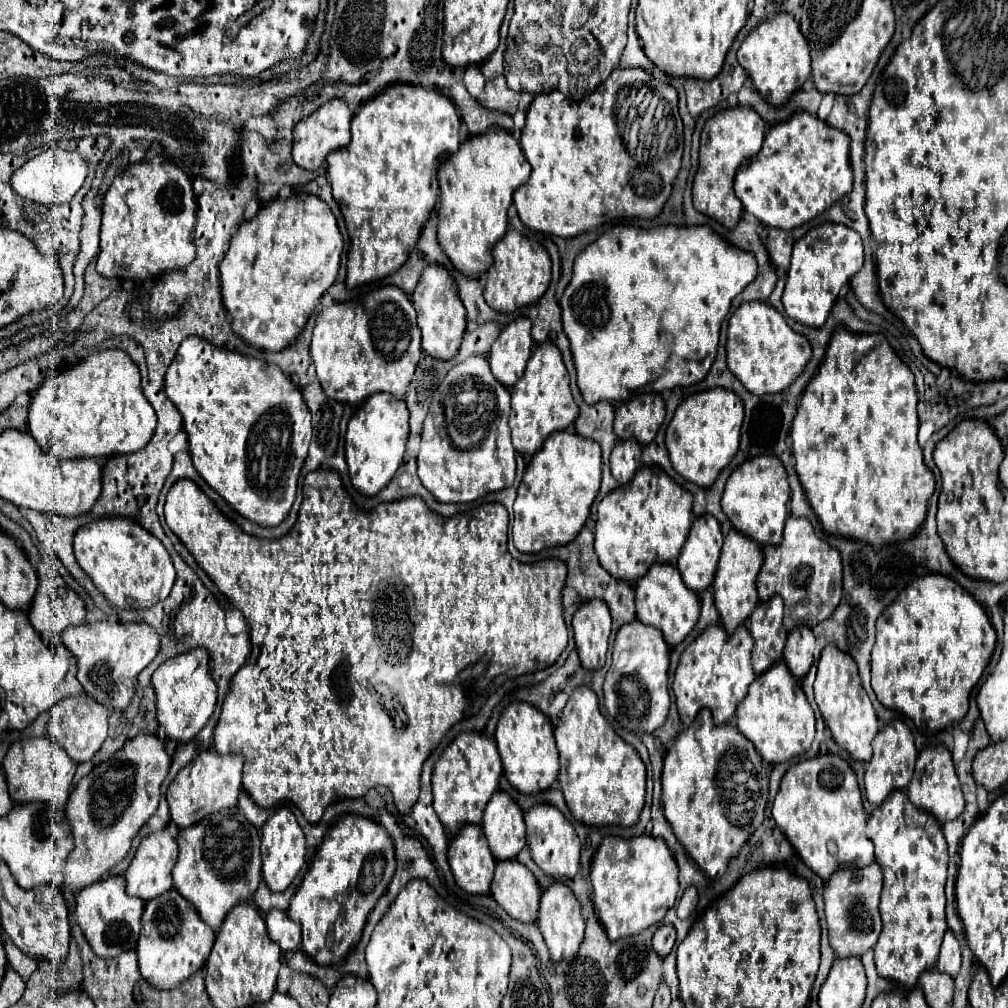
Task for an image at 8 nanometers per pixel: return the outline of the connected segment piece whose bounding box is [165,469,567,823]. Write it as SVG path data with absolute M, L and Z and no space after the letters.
M311 471L303 485L303 503L299 509L299 519L293 529L281 539L259 539L241 531L241 527L229 521L215 503L189 479L179 479L167 495L165 517L169 529L179 537L187 551L195 557L197 565L211 577L223 595L245 615L251 633L251 655L247 663L235 673L231 681L231 691L223 701L223 711L219 715L213 743L215 751L221 755L243 753L243 787L259 807L273 807L290 801L301 809L309 823L317 823L323 811L339 797L357 799L369 789L383 785L391 791L393 803L399 817L409 815L413 803L419 797L419 777L425 759L441 743L443 735L451 725L455 725L467 707L467 689L473 687L473 701L477 711L489 697L495 677L519 677L553 665L561 651L567 647L567 627L563 621L561 591L565 587L567 567L559 559L545 559L535 565L523 565L511 557L507 551L507 525L509 515L501 503L479 505L473 513L459 513L447 519L431 511L421 497L405 497L399 501L379 503L377 509L361 511L349 503L349 495L335 471Z

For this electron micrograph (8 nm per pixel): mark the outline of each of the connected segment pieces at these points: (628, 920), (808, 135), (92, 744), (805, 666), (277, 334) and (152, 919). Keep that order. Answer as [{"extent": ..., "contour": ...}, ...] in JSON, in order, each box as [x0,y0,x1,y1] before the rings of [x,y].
[{"extent":[591,835,679,941],"contour":[[[641,835],[641,837],[631,837],[631,839],[621,839],[621,837],[605,837],[599,851],[593,857],[591,863],[591,885],[593,885],[593,903],[595,903],[595,913],[601,921],[601,925],[607,931],[607,937],[611,941],[617,941],[621,937],[637,935],[651,925],[657,925],[669,907],[673,907],[677,893],[679,893],[679,881],[677,881],[677,863],[665,845],[663,839]]]},{"extent":[735,113,853,229],"contour":[[[797,113],[791,119],[773,125],[757,155],[745,159],[735,175],[735,195],[741,199],[743,209],[755,215],[767,227],[793,229],[799,227],[819,213],[827,211],[837,199],[853,189],[853,171],[849,165],[849,135],[819,121],[811,113]]]},{"extent":[49,695,109,763],"contour":[[[75,695],[75,697],[65,697],[61,699],[53,709],[51,709],[53,717],[49,721],[49,735],[53,739],[53,743],[57,743],[61,749],[67,751],[67,755],[71,759],[75,759],[77,763],[81,761],[91,761],[93,755],[101,749],[103,741],[107,739],[107,719],[109,719],[109,711],[93,701],[89,695]]]},{"extent":[783,625,815,679],"contour":[[[805,625],[795,627],[789,633],[787,645],[783,651],[783,661],[797,679],[807,675],[807,671],[813,663],[813,647],[815,647],[815,637],[809,627],[805,627]]]},{"extent":[221,195,343,351],"contour":[[[291,195],[289,199],[273,199],[263,203],[257,217],[245,221],[237,235],[231,239],[231,247],[225,253],[221,271],[221,297],[231,315],[233,333],[243,337],[249,345],[265,351],[281,351],[291,345],[303,331],[311,313],[315,311],[321,295],[333,285],[343,251],[343,237],[337,227],[337,219],[329,205],[315,195]]]},{"extent":[137,889,215,989],"contour":[[[175,889],[145,903],[141,937],[137,941],[139,973],[157,989],[179,987],[189,975],[199,971],[215,943],[215,933],[201,921],[197,909]]]}]

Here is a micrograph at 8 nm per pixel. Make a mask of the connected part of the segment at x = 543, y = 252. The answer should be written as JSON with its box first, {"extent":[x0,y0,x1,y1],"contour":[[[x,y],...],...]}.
{"extent":[485,231,551,313],"contour":[[[507,231],[505,237],[493,249],[493,265],[487,271],[485,301],[491,309],[501,313],[513,313],[519,307],[533,305],[543,297],[551,283],[551,257],[547,249],[519,235],[517,231]]]}

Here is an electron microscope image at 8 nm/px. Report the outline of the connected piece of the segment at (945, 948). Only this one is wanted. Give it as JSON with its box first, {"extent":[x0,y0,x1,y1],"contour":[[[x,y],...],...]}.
{"extent":[937,931,961,977],"contour":[[[947,931],[945,937],[943,937],[943,943],[941,943],[941,955],[939,955],[939,961],[937,961],[937,969],[941,973],[947,973],[947,975],[955,977],[959,967],[961,967],[959,943],[957,943],[955,935],[951,931]]]}

